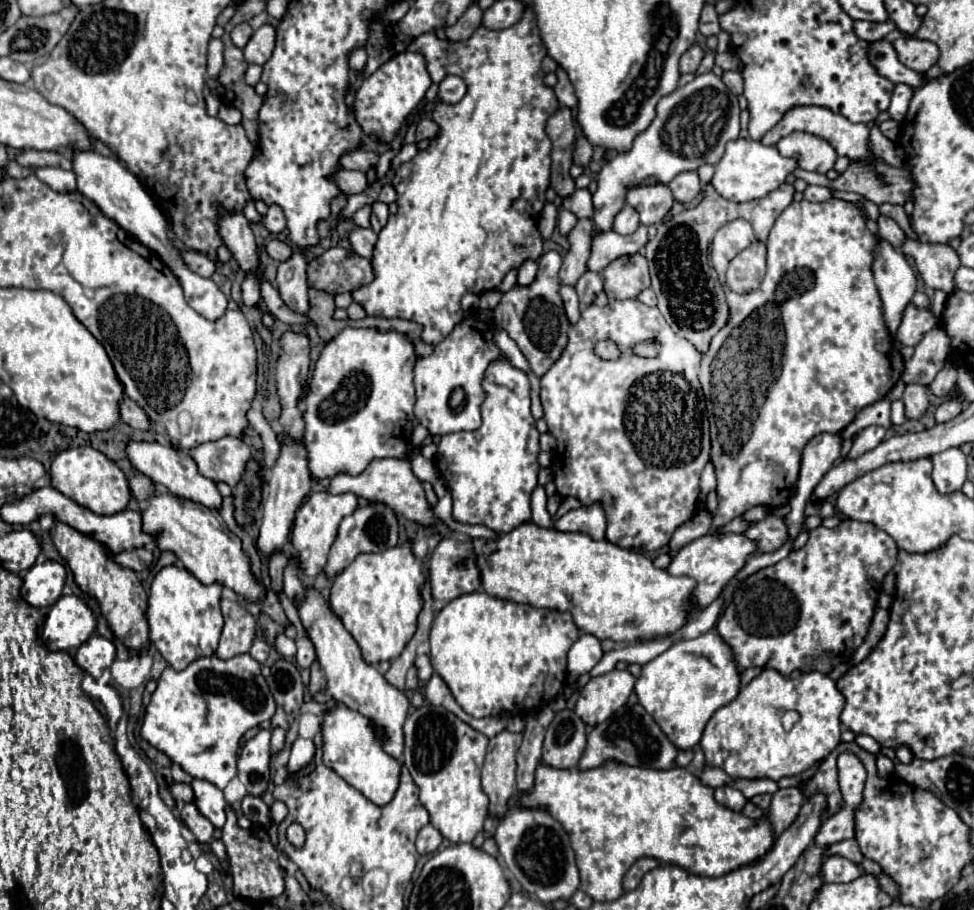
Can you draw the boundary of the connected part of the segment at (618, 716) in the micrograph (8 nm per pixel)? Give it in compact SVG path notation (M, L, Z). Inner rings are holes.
M627 704L617 710L609 720L597 724L587 736L587 748L579 760L579 770L593 770L607 762L619 762L627 766L651 768L651 770L669 770L677 756L677 748L661 734L661 728L645 712L641 704Z

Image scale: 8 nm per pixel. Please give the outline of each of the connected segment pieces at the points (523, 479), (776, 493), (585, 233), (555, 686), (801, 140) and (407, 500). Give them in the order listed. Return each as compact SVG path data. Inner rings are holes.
M503 354L495 358L483 380L485 400L481 404L483 424L475 432L453 432L445 434L439 442L437 470L445 480L453 496L453 520L461 524L483 524L495 532L509 532L525 522L531 522L531 494L537 488L537 454L539 454L539 432L529 412L529 378L523 370L511 366Z
M831 198L829 202L821 202L821 204L813 204L807 200L793 202L787 210L783 210L783 214L777 218L777 222L769 234L769 240L767 240L767 252L769 252L767 276L763 278L763 284L755 292L745 294L745 296L741 296L741 294L737 294L725 286L725 296L727 296L727 302L731 308L729 322L723 330L719 330L713 336L713 340L717 340L717 342L703 356L703 362L699 368L699 382L701 382L703 394L705 394L707 414L711 418L711 462L715 464L715 472L717 472L717 498L719 498L719 506L717 506L717 512L713 516L711 532L729 524L735 516L745 512L745 508L751 508L755 504L761 504L767 508L777 508L777 506L785 504L793 496L793 488L795 488L799 464L801 464L801 450L805 448L805 444L813 436L817 436L819 432L845 430L853 422L853 418L857 416L857 412L861 408L881 400L901 378L903 358L901 358L901 354L889 354L895 348L895 342L887 330L885 320L883 320L883 306L881 306L881 298L879 298L879 292L875 288L873 272L871 272L873 246L875 244L877 244L877 238L867 230L867 224L865 224L865 220L863 220L863 216L855 204L843 202L837 198ZM839 378L853 378L853 380L857 380L857 386L843 386L843 390L839 390L839 388L835 388L839 384Z
M589 218L577 220L573 230L567 236L569 240L569 252L561 266L561 282L575 286L575 282L589 270L587 260L591 254L591 242L593 242L593 222Z
M471 592L471 594L463 594L455 600L451 600L433 620L433 628L431 628L431 666L435 668L435 672L445 680L445 684L449 686L453 698L457 700L457 704L471 716L475 718L485 718L485 716L499 716L499 714L509 714L509 716L527 716L527 710L539 710L543 706L547 706L549 702L553 702L563 686L567 684L567 652L571 648L571 644L579 638L579 628L575 626L573 618L569 612L559 612L559 610L543 610L543 608L533 608L527 604L517 604L513 600L501 600L495 598L487 592Z
M791 132L777 142L777 150L783 156L797 158L799 168L811 172L829 172L837 160L837 152L829 142L807 132Z
M381 458L377 462L371 462L361 474L357 476L349 476L349 474L337 474L331 480L329 492L331 494L345 494L345 492L353 492L357 496L367 498L369 502L385 502L387 506L393 506L393 510L397 510L397 514L405 516L407 520L419 524L419 526L433 526L439 522L439 518L433 512L433 506L427 502L425 490L421 486L421 482L417 480L417 476L411 470L411 464L407 460L397 460L397 458Z

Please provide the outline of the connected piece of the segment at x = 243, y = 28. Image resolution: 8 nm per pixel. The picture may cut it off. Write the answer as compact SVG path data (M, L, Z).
M243 22L243 24L239 24L239 26L233 28L231 40L233 40L233 44L235 44L237 48L245 48L245 44L247 44L249 38L251 38L251 34L253 34L253 28L251 28L247 22Z

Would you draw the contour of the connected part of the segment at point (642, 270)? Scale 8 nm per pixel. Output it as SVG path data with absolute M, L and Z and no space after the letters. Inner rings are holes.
M641 254L617 258L601 274L609 300L635 298L641 290L651 286L647 260Z

